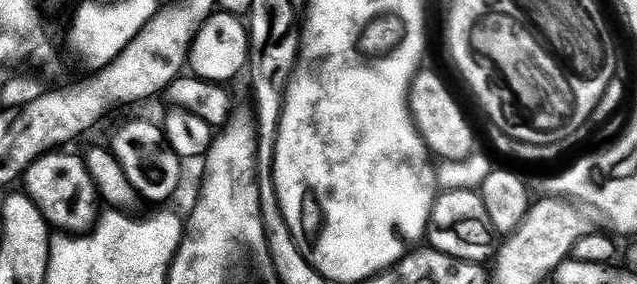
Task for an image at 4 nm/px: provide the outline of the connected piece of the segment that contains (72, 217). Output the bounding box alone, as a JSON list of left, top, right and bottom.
[22,149,98,233]

